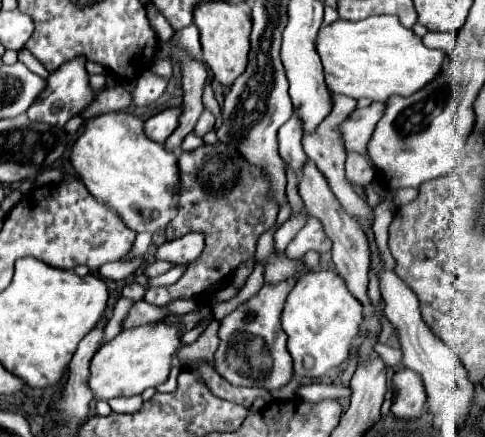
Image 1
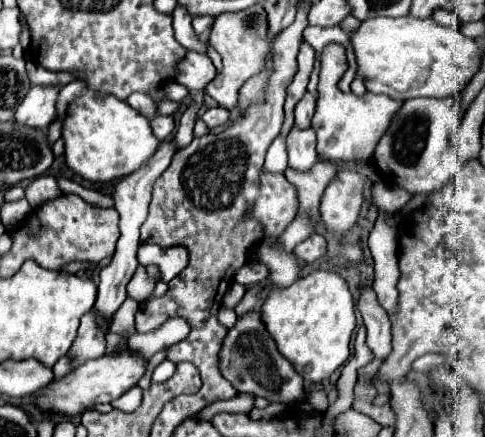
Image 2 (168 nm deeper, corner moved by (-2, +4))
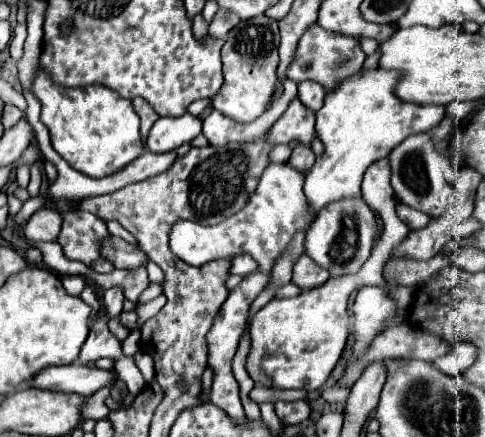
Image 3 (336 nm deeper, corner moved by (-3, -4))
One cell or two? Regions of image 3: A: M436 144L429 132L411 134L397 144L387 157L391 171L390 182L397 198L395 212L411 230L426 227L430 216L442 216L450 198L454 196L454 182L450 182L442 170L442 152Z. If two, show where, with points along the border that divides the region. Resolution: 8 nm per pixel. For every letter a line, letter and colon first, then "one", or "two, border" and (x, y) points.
A: two, border (397, 203), (405, 203), (417, 210), (423, 211), (429, 216)

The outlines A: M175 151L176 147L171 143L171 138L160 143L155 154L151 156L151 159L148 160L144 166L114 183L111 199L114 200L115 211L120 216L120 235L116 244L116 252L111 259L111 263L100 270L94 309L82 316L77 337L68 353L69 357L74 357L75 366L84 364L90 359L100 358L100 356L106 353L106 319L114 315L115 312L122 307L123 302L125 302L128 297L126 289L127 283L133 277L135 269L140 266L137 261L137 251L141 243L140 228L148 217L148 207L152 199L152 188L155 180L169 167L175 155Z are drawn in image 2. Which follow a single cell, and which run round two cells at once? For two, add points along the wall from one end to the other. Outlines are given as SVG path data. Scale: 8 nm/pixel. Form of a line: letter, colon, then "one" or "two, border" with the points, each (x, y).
A: two, border (94, 308), (97, 312), (97, 325), (104, 332)

